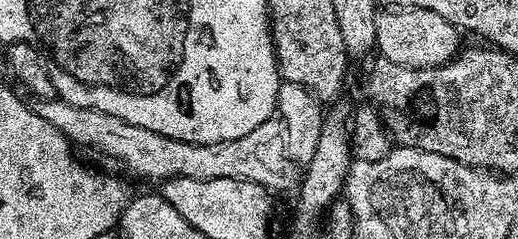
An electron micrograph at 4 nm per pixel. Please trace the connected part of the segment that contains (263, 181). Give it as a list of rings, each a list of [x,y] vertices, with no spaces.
[[[55,95],[49,99],[38,99],[32,108],[39,113],[52,127],[56,127],[75,146],[88,145],[99,149],[110,157],[115,157],[122,165],[127,165],[138,177],[151,177],[155,183],[170,180],[172,177],[184,179],[244,179],[252,183],[260,183],[265,189],[293,190],[300,181],[300,169],[290,160],[290,154],[284,148],[280,136],[280,125],[271,119],[260,123],[248,135],[240,135],[240,139],[228,139],[224,143],[188,143],[180,139],[172,139],[168,135],[156,135],[148,127],[136,127],[136,123],[124,123],[124,119],[116,119],[116,115],[108,115],[105,111],[96,111],[88,107],[80,107],[62,100]]]

